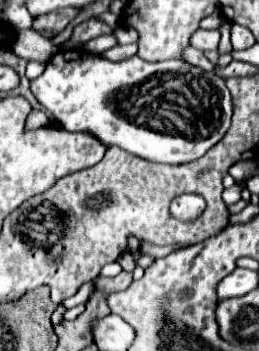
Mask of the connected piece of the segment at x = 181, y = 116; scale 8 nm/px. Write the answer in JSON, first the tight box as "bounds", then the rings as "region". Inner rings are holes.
{"bounds":[32,49,234,163],"region":[[[66,49],[66,51],[58,51],[46,65],[46,71],[32,81],[32,93],[34,97],[56,117],[56,121],[66,129],[66,131],[86,131],[86,133],[92,133],[94,137],[98,137],[104,145],[118,145],[120,149],[132,153],[132,155],[138,155],[142,159],[148,159],[148,161],[156,161],[156,163],[190,163],[198,157],[202,157],[212,145],[216,145],[228,131],[230,127],[230,119],[234,115],[234,103],[232,103],[232,95],[224,83],[224,79],[216,73],[206,73],[202,71],[200,67],[194,67],[186,61],[176,61],[176,59],[170,59],[170,61],[160,61],[160,63],[150,63],[150,61],[144,61],[140,57],[130,57],[130,59],[124,59],[124,61],[108,61],[100,55],[92,55],[92,53],[86,53],[86,51],[80,51],[80,49]]]}

